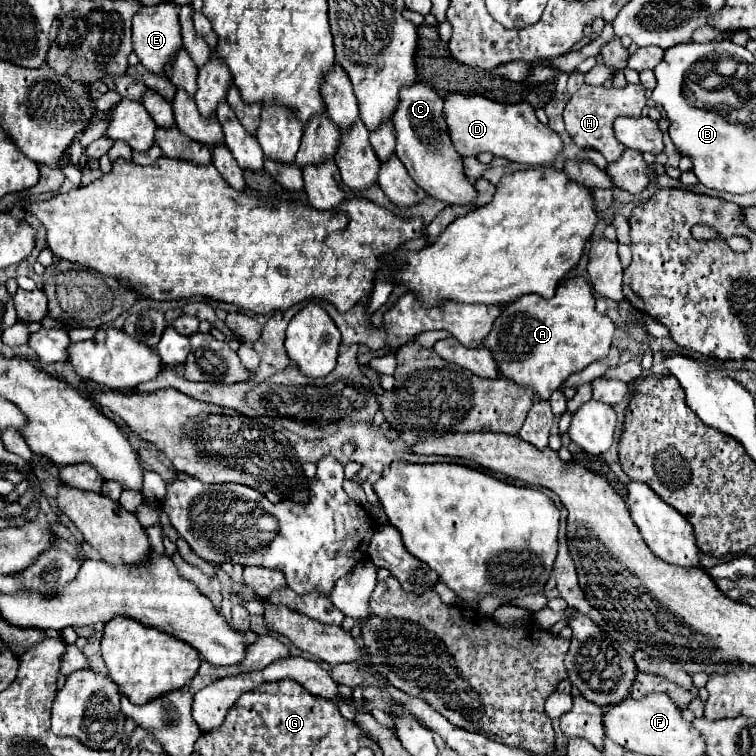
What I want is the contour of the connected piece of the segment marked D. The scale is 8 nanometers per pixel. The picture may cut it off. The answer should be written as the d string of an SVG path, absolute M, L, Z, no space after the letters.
M452 94L444 102L444 112L448 118L448 130L452 134L452 140L456 142L456 150L460 150L462 156L492 152L494 156L526 166L550 166L564 152L564 142L560 134L552 132L546 124L542 124L528 102L502 104L476 94Z

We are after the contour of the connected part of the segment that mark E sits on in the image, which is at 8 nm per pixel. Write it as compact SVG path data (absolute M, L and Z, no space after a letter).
M160 2L158 6L144 6L132 20L132 40L134 52L140 58L140 64L154 76L164 76L164 68L174 56L182 50L182 34L178 22L178 10L172 2Z

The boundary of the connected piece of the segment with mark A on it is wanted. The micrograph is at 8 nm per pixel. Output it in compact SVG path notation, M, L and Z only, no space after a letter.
M566 278L558 284L550 300L538 294L526 294L506 304L482 346L492 352L500 376L524 390L532 390L538 400L548 400L570 374L602 360L610 350L614 322L606 314L598 314L594 304L592 286L584 278Z

